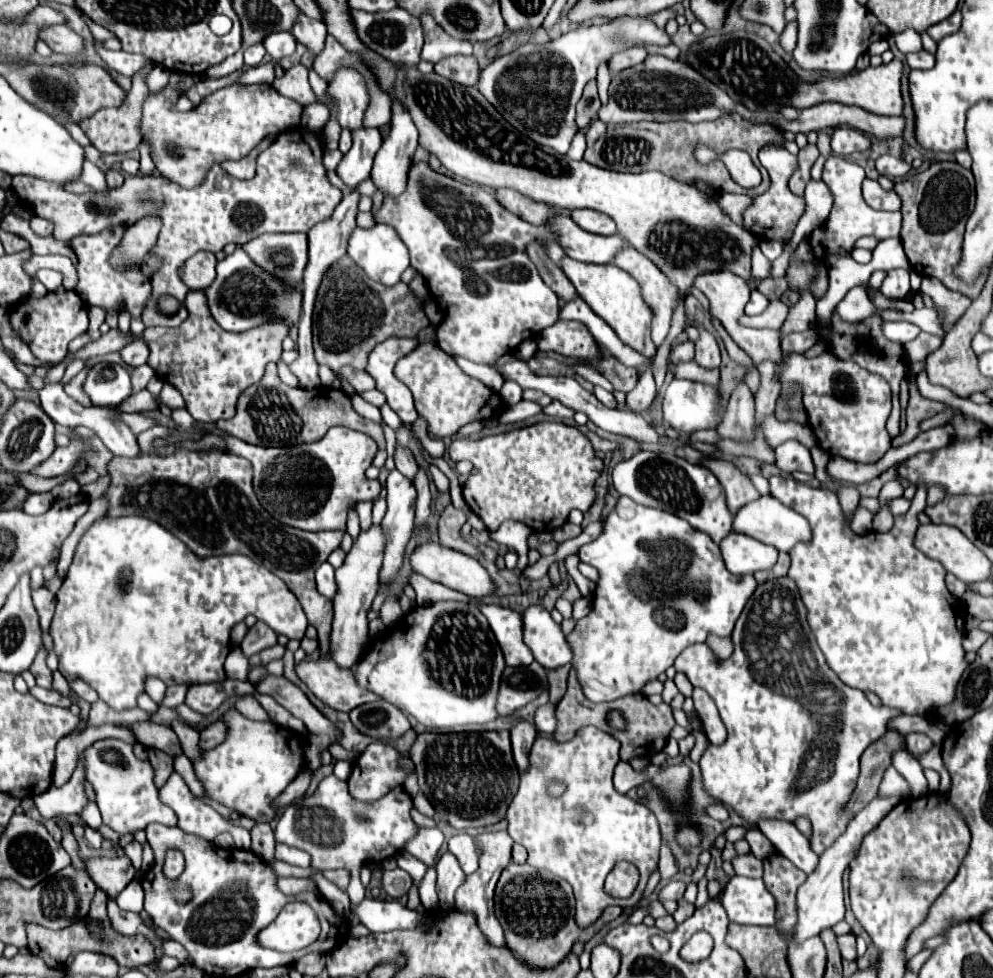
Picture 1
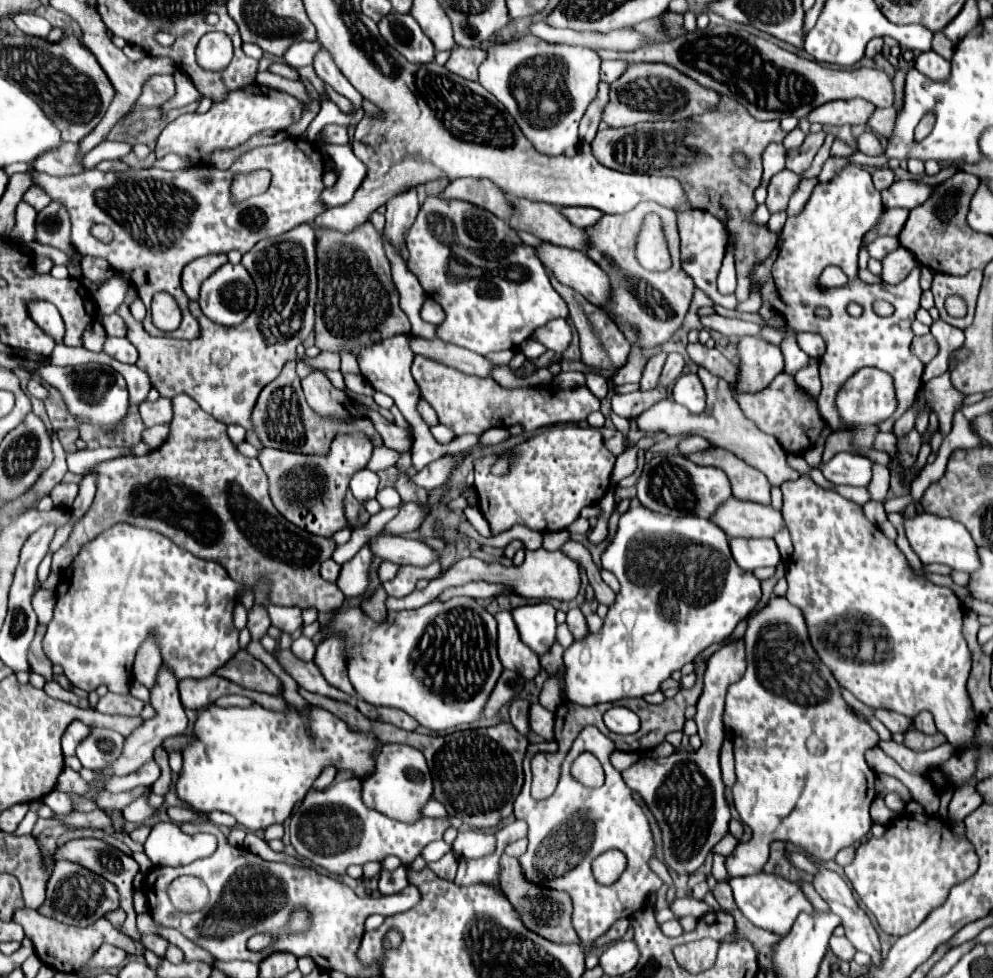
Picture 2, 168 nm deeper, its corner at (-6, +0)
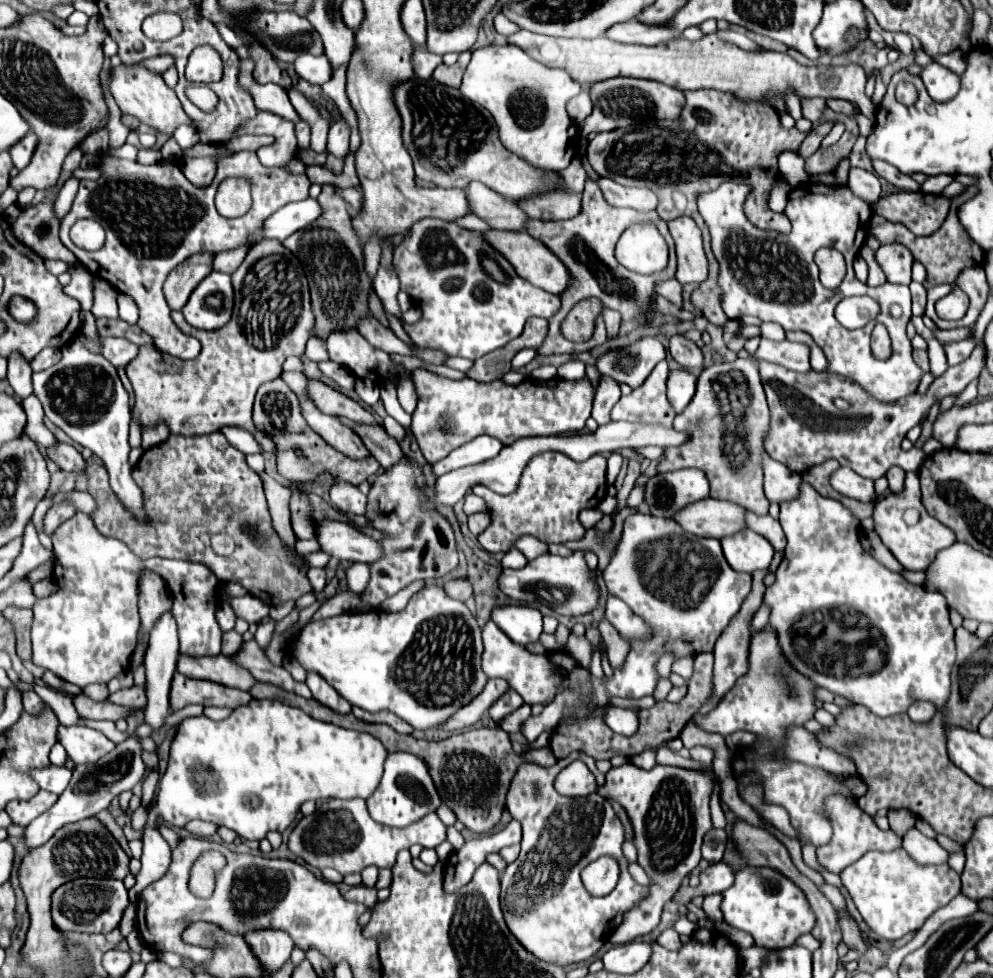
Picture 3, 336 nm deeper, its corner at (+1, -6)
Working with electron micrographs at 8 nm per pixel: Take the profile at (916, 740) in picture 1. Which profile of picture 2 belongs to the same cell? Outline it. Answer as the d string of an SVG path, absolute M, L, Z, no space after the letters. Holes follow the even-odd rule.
M925 710L913 718L913 724L915 724L917 730L921 730L925 734L935 734L937 732L935 722L933 722L933 716L929 712L925 712Z

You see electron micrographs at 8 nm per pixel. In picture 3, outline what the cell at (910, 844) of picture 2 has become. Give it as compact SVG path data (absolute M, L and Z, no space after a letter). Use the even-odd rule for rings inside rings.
M904 848L892 850L892 852L868 852L864 854L856 864L848 866L840 872L842 884L852 896L858 912L862 914L864 922L882 938L886 940L898 940L908 932L918 932L922 924L942 906L946 906L956 894L960 894L960 874L952 870L948 864L932 864L924 866L910 858L910 854Z

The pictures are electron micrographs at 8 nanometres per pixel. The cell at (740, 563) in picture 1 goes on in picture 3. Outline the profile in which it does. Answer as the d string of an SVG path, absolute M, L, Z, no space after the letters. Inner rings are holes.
M752 530L738 532L736 536L726 536L720 542L722 542L722 550L724 550L728 564L736 572L764 570L764 568L768 568L772 556L774 556L772 544L764 536L760 536Z

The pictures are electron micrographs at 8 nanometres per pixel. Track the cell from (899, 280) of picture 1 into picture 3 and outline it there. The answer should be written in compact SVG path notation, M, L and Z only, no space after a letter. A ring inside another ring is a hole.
M902 244L880 246L876 252L876 262L886 274L886 280L892 284L910 284L910 270L912 270L912 254Z

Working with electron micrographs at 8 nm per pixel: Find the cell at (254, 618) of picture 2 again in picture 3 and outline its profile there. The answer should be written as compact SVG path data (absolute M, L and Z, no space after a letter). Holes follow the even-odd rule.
M242 596L242 598L232 598L230 600L230 606L232 610L236 612L238 618L246 620L248 624L258 624L260 620L268 618L268 604L264 604L262 600L258 600L256 596Z

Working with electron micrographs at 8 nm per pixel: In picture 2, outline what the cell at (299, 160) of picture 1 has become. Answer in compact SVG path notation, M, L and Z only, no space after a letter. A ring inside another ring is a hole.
M293 138L283 140L281 144L275 146L263 146L263 148L253 148L249 152L245 152L241 158L237 158L231 168L227 170L217 170L215 166L191 166L185 170L175 170L175 172L167 172L167 170L157 170L157 168L143 168L143 170L123 170L123 172L99 172L97 168L75 174L75 176L49 176L43 172L33 172L35 176L35 184L41 186L53 200L63 202L71 214L71 240L75 242L77 250L83 256L95 256L95 258L105 258L109 262L109 266L119 272L119 274L129 274L129 282L133 284L133 288L137 290L137 294L141 296L143 304L147 306L147 316L143 320L143 328L151 334L151 336L169 336L169 338L177 338L177 340L195 340L201 334L201 328L197 324L197 320L191 316L189 308L187 308L187 296L181 290L181 270L187 262L199 258L199 256L207 256L207 254L227 254L229 250L237 250L241 254L249 252L259 240L263 238L275 238L285 234L287 230L303 224L303 222L311 222L315 220L315 216L319 216L323 212L323 206L319 204L319 194L323 192L323 160L321 154L315 146L307 144L307 142L297 142ZM257 168L267 168L271 172L271 186L267 188L267 192L253 196L237 206L231 204L231 180L237 172L249 172L249 170L257 170ZM93 224L107 224L113 230L113 242L111 244L101 244L99 240L95 240L91 236L91 226ZM155 292L167 292L171 294L179 308L181 308L181 326L173 332L163 332L157 330L151 322L151 298Z

